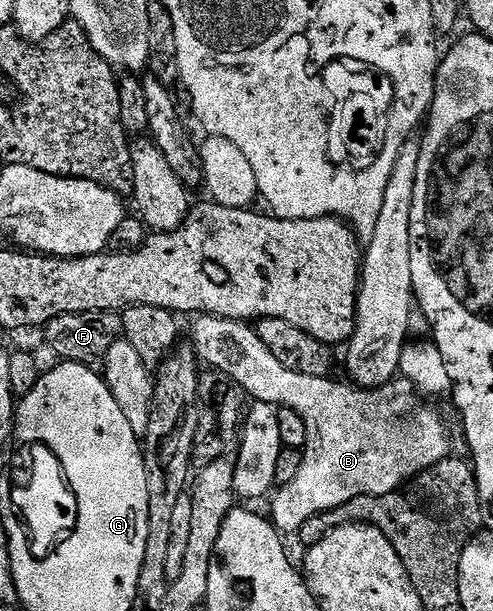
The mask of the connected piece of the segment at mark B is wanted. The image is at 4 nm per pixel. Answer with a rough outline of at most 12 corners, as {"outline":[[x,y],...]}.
{"outline":[[203,314],[190,342],[253,401],[306,422],[270,519],[397,492],[449,459],[411,381],[365,391],[286,370],[251,323]]}

